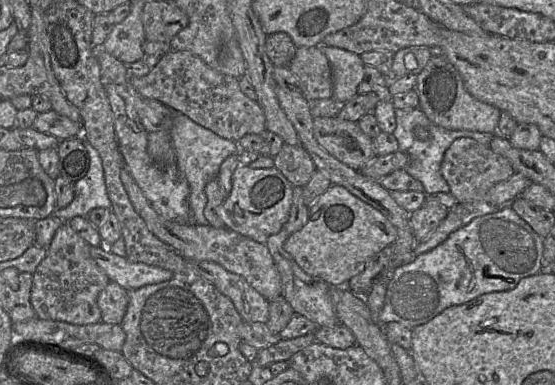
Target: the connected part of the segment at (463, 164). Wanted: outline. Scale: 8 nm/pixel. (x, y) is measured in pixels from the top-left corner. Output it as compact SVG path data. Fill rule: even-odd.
M468 137L454 140L446 150L441 164L441 174L449 185L449 193L458 203L480 200L495 184L507 180L514 173L508 159Z

